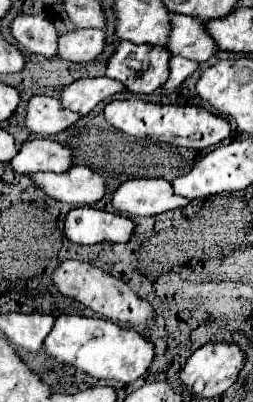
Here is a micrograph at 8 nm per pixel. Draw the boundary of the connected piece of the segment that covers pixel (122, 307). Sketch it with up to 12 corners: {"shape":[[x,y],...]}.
{"shape":[[64,261],[56,289],[128,325],[154,323],[154,307],[102,269]]}

